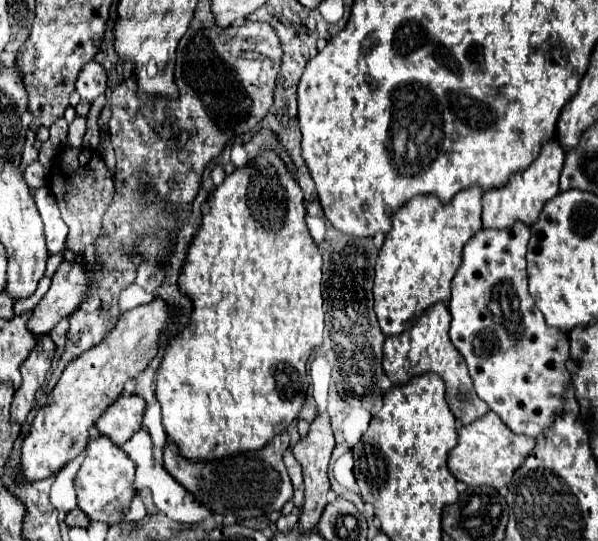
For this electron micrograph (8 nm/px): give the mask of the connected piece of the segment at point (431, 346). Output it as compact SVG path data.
M443 303L433 305L431 309L427 309L423 313L423 317L419 317L419 321L411 329L403 331L401 335L385 339L383 369L393 385L401 385L401 383L405 385L407 381L411 381L413 377L419 377L423 373L437 373L447 385L447 403L449 403L451 413L463 425L469 425L469 423L477 421L479 417L483 417L489 411L489 407L485 405L485 401L481 401L477 397L477 393L473 389L473 381L467 373L465 359L461 357L461 353L457 353L457 349L453 347L453 343L449 339L449 325L451 325L451 313L449 313L447 305L443 305Z

